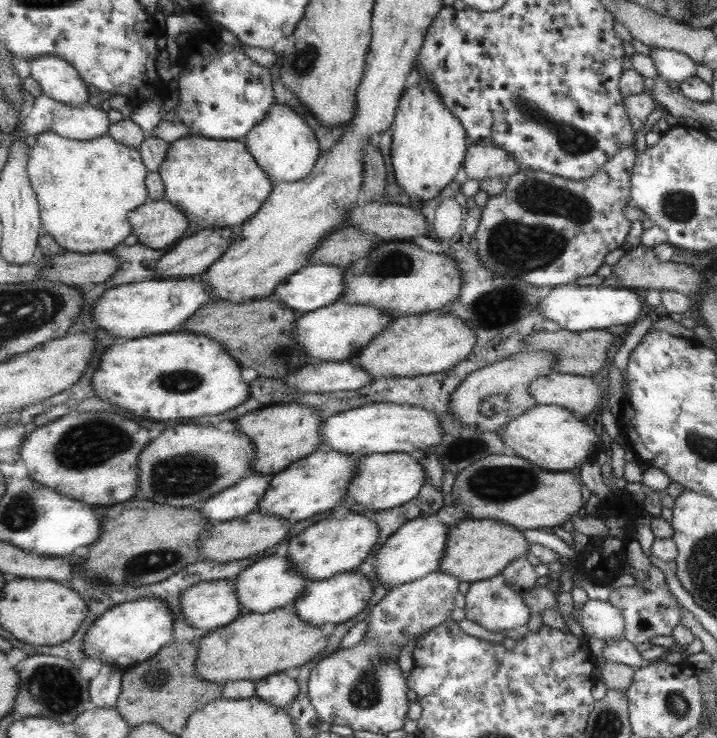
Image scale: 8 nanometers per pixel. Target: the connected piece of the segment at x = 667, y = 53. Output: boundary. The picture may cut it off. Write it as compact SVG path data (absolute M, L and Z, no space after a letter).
M650 48L649 59L655 65L657 74L666 81L683 82L695 76L695 63L684 54L665 48Z

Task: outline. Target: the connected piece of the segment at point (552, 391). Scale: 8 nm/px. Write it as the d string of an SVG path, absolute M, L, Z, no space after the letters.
M551 371L549 375L538 376L535 381L531 382L529 390L534 405L561 406L572 414L579 414L580 417L589 415L589 412L593 412L601 404L601 386L595 384L589 376L582 377Z

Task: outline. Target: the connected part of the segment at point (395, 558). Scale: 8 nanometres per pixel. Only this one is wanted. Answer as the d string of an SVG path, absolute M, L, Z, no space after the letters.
M437 514L425 518L415 518L405 522L395 534L391 534L385 544L375 554L375 572L371 574L372 582L377 581L384 589L391 590L397 585L417 581L438 570L449 537L449 527L437 520Z

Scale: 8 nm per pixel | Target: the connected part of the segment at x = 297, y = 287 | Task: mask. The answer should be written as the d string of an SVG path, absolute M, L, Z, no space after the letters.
M327 264L306 265L297 273L291 274L285 281L273 290L272 298L277 298L283 305L289 307L296 314L310 313L318 308L337 302L345 289L343 282L345 269Z

